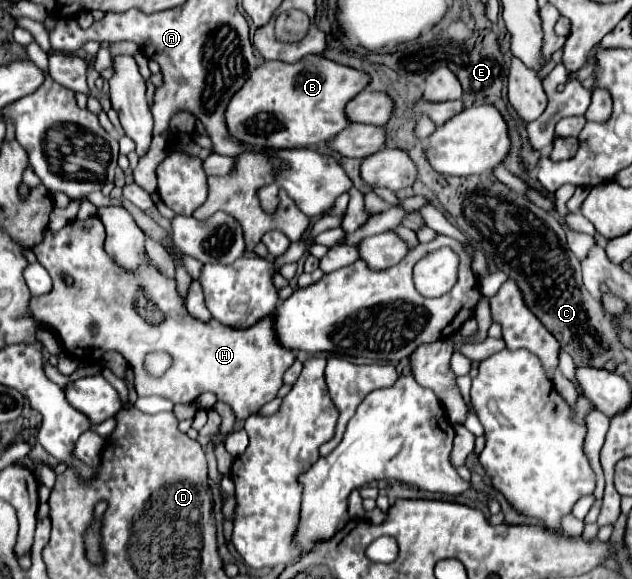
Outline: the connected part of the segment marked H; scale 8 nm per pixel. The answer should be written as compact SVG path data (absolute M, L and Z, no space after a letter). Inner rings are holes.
M91 216L85 222L73 220L59 232L45 230L43 242L33 248L33 254L53 278L53 290L45 296L33 298L31 312L39 324L45 324L59 334L65 350L73 350L73 348L83 348L83 350L99 348L101 352L117 350L125 356L127 364L135 370L135 388L139 396L155 394L171 400L173 404L179 404L179 402L193 402L201 392L209 390L217 396L217 400L231 406L235 418L239 420L245 420L251 414L259 414L259 410L277 396L279 388L283 386L283 374L293 364L295 354L291 350L285 350L277 342L275 330L271 326L271 316L259 320L255 326L247 330L233 330L217 320L203 324L189 316L187 308L183 306L183 300L175 290L175 280L159 274L153 268L151 270L141 268L137 274L129 274L121 270L105 254L103 242L105 242L105 228L97 216ZM65 276L73 278L73 286L65 284ZM151 352L167 352L173 360L171 368L161 378L151 376L145 370L145 356Z

